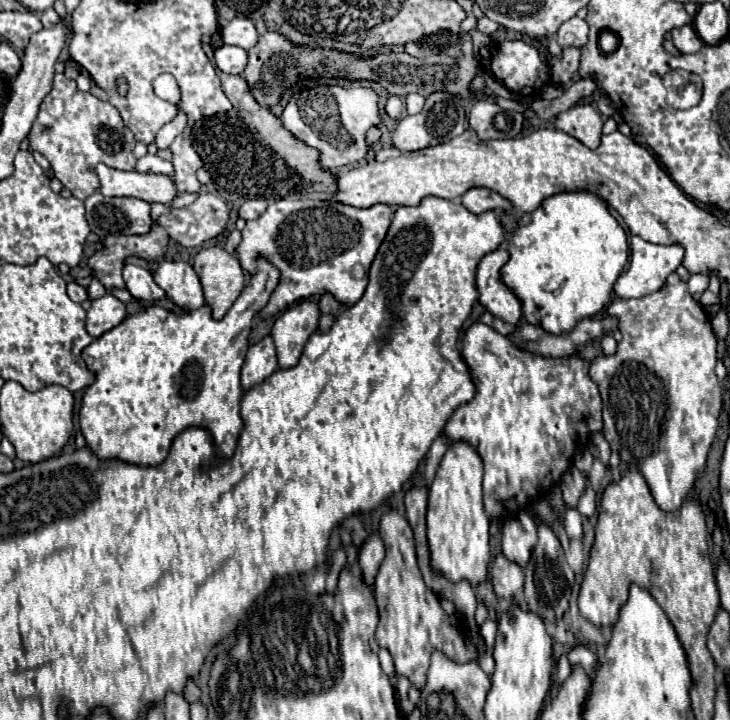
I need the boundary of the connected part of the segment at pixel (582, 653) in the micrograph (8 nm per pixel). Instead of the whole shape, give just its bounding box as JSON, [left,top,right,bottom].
[568,646,598,676]

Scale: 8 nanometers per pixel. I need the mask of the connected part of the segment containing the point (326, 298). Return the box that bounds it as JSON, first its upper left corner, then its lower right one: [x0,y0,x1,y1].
[318,294,340,314]

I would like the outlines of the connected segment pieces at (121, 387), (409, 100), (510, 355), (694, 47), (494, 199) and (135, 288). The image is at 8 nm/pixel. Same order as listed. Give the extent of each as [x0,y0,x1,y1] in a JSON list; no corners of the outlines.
[[80,258,280,458],[406,93,425,114],[444,322,602,518],[672,24,702,54],[462,188,512,214],[124,264,164,302]]

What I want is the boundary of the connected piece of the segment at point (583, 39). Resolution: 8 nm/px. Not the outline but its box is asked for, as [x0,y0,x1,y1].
[558,16,588,48]

